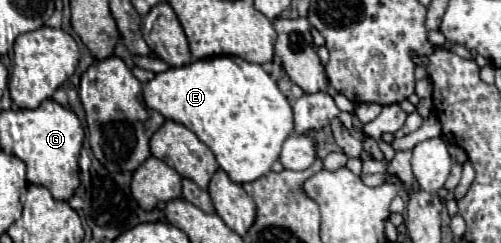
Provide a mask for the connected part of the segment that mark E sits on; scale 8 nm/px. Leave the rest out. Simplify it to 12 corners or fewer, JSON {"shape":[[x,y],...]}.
{"shape":[[210,57],[144,101],[234,183],[270,173],[292,107],[258,63]]}

